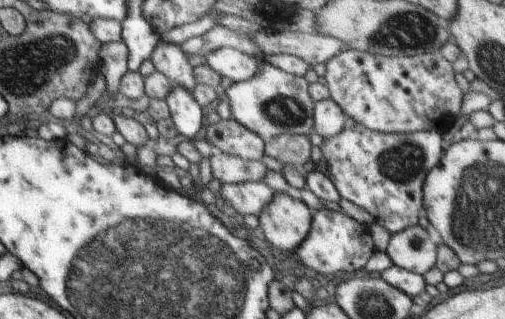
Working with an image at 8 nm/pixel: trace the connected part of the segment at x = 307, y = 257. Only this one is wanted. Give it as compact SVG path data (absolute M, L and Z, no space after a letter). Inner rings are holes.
M321 209L312 216L307 238L299 244L291 259L298 261L305 270L314 274L335 274L362 270L367 260L376 252L368 226L359 223L346 213Z

